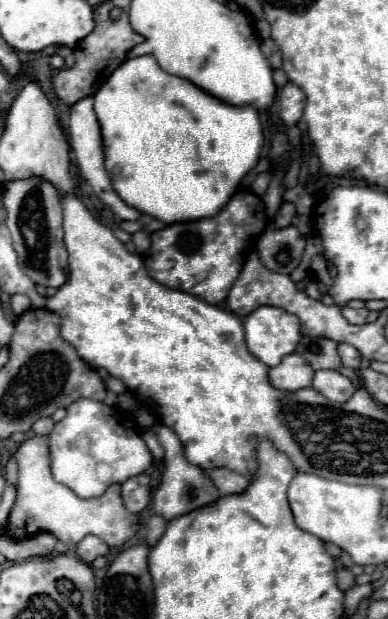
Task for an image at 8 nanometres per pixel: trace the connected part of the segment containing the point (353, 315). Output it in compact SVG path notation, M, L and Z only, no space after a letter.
M343 306L341 310L343 310L343 316L345 316L351 324L365 324L365 322L367 322L367 316L369 316L369 310L367 310L367 308L353 310L353 308Z

